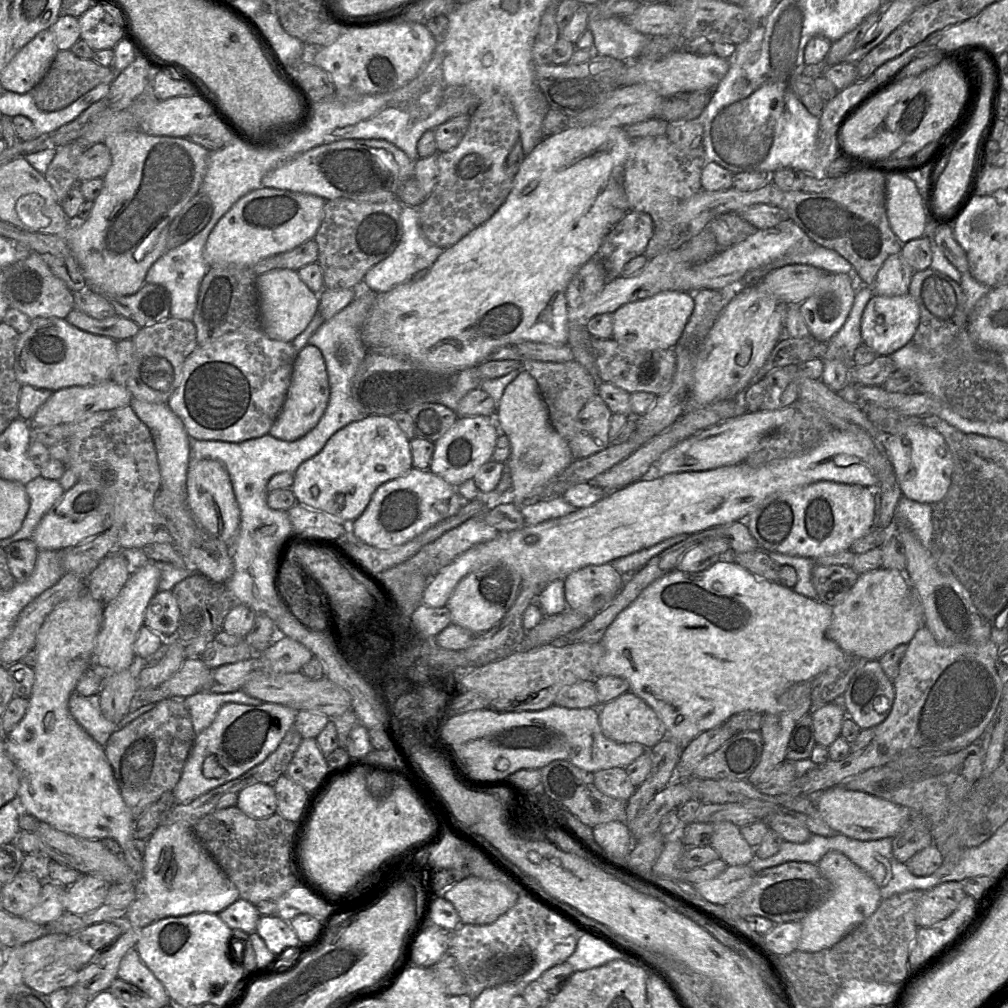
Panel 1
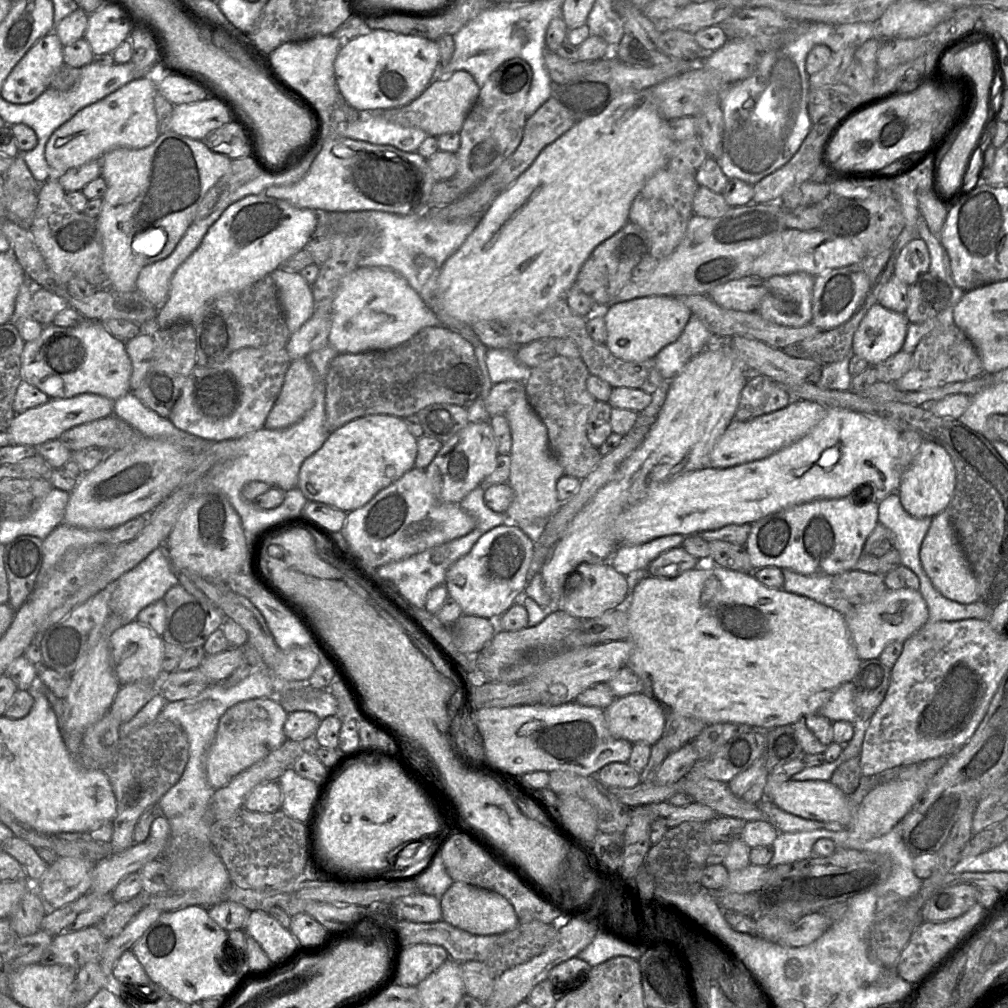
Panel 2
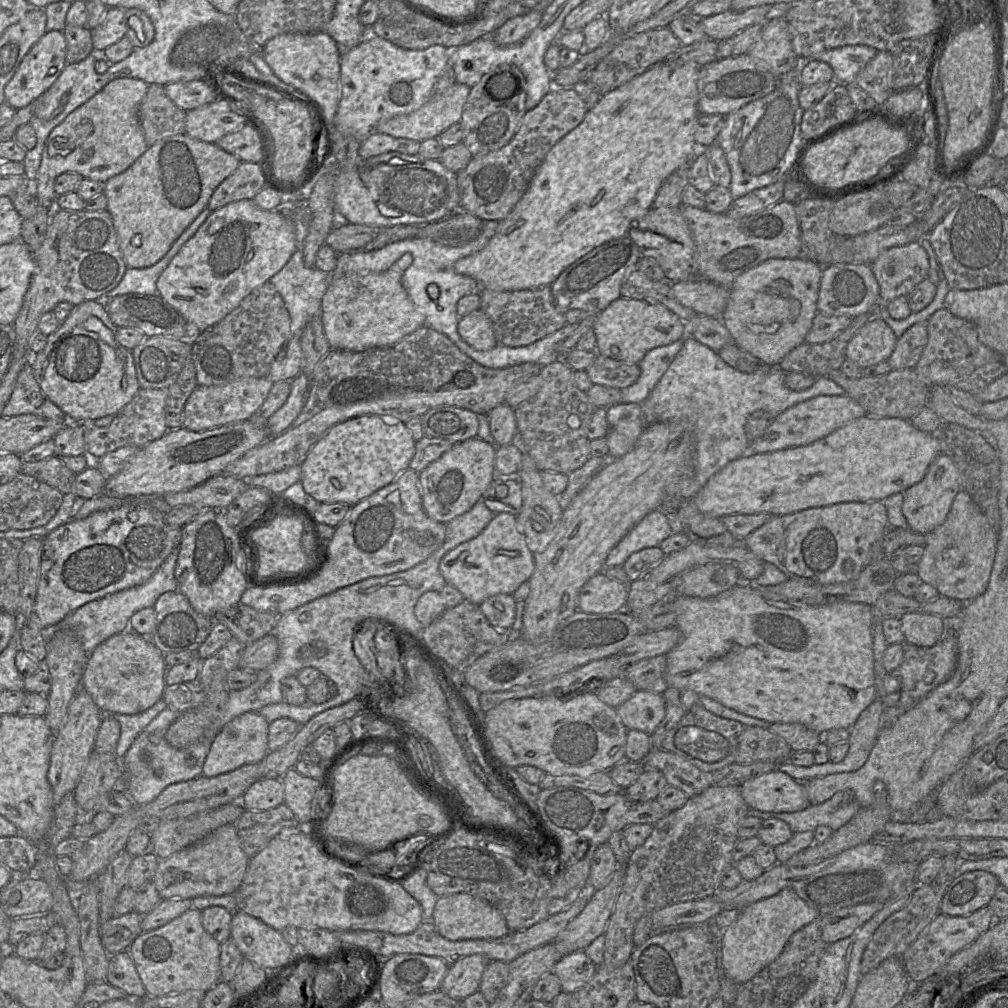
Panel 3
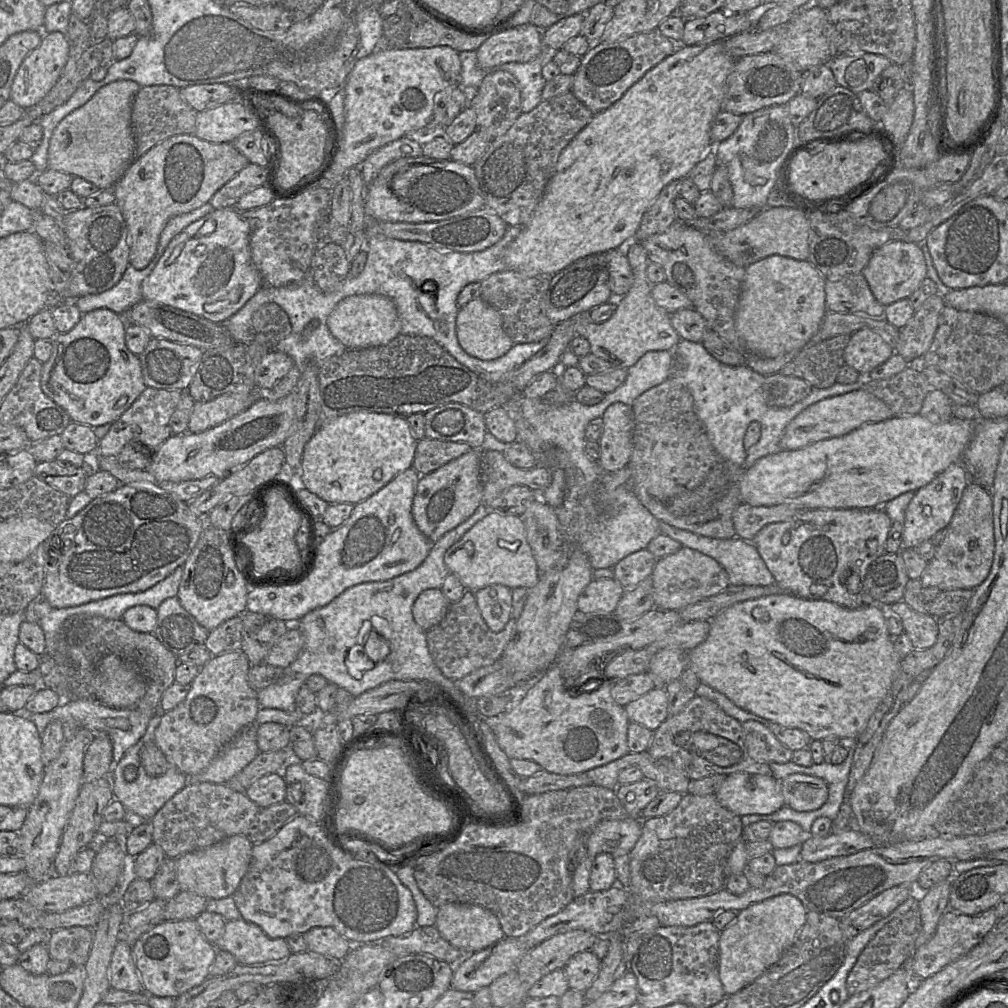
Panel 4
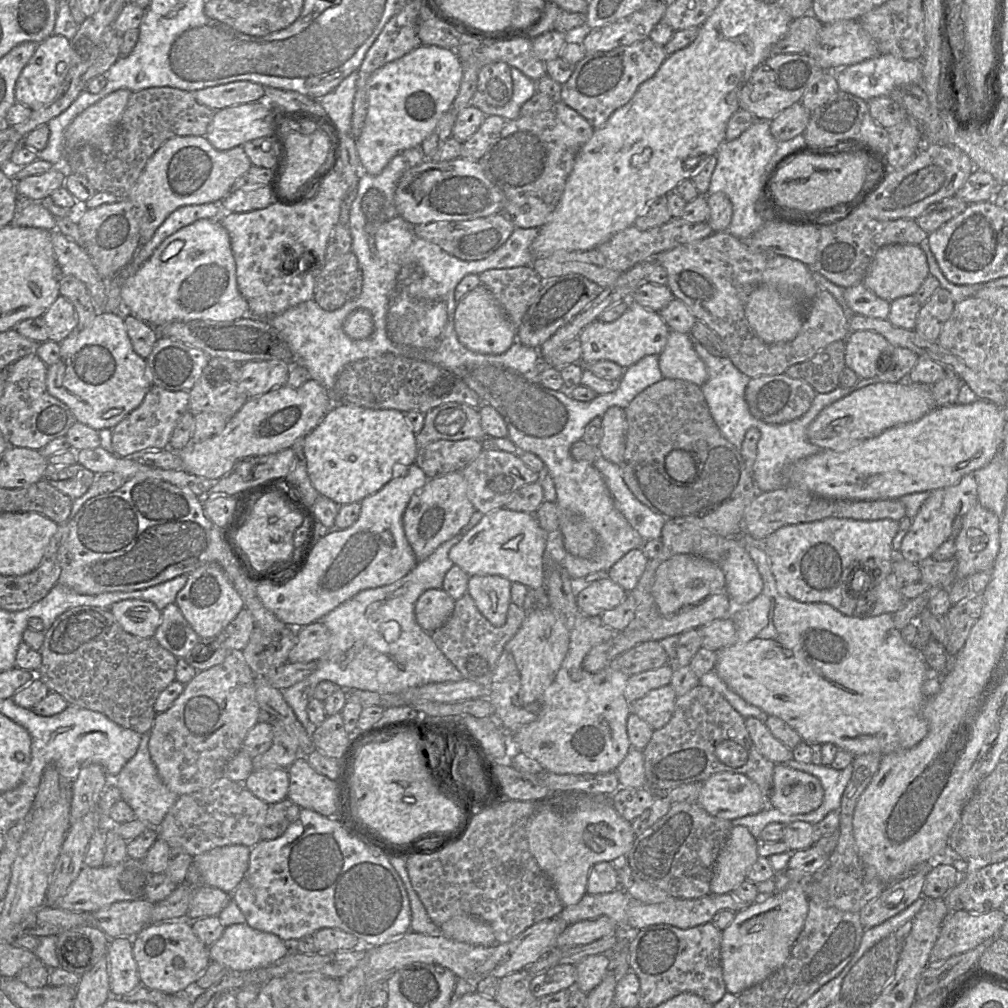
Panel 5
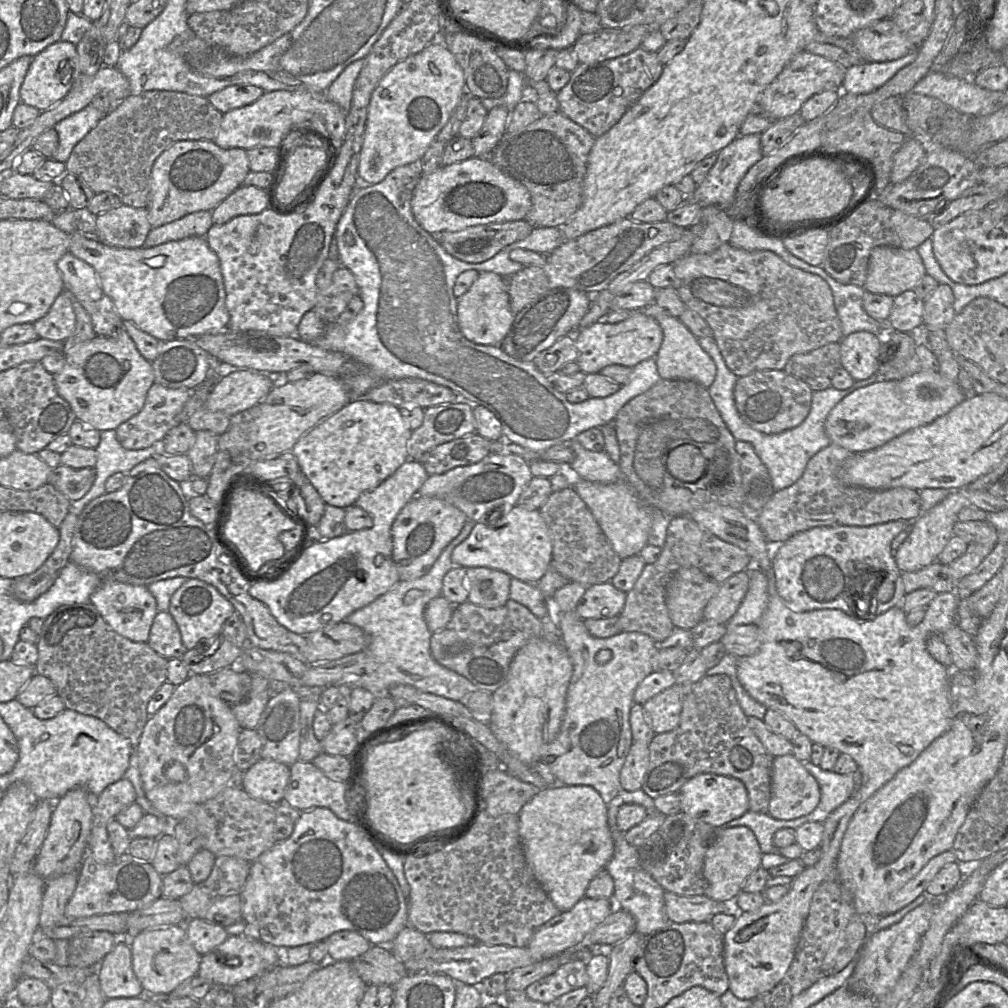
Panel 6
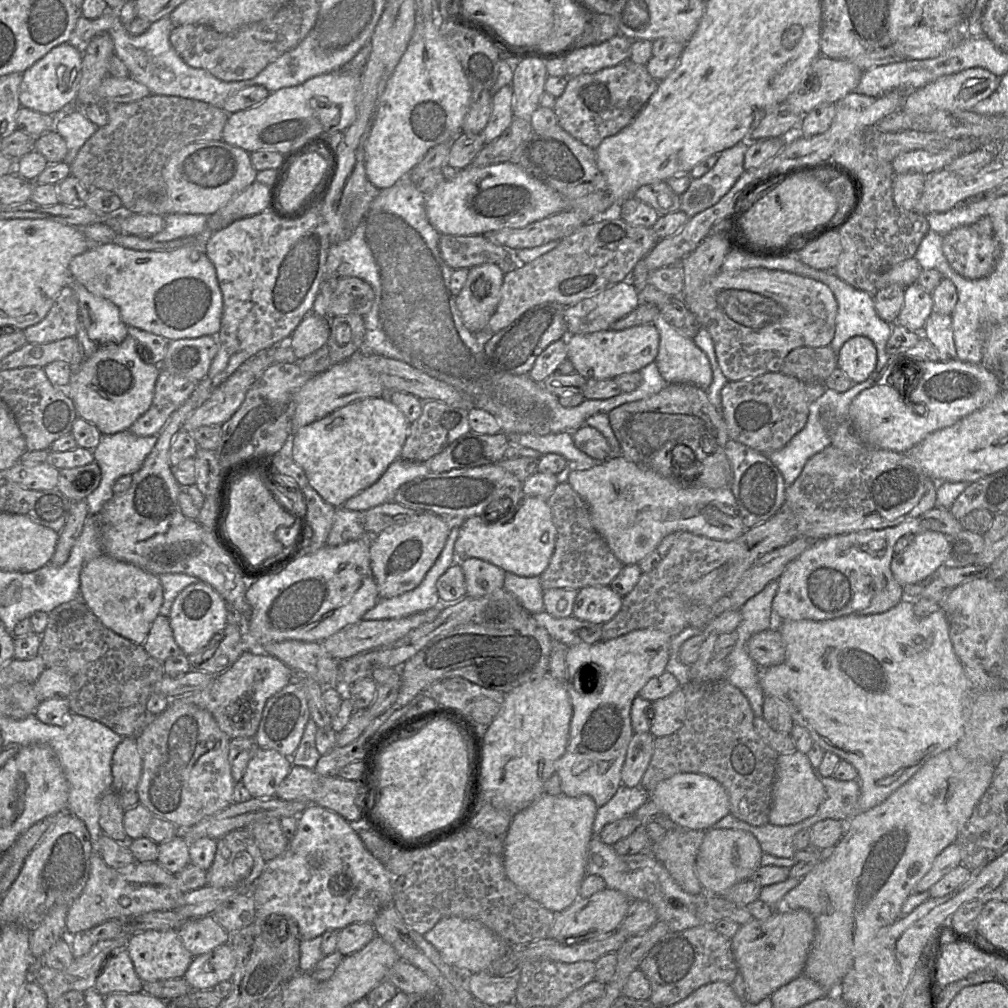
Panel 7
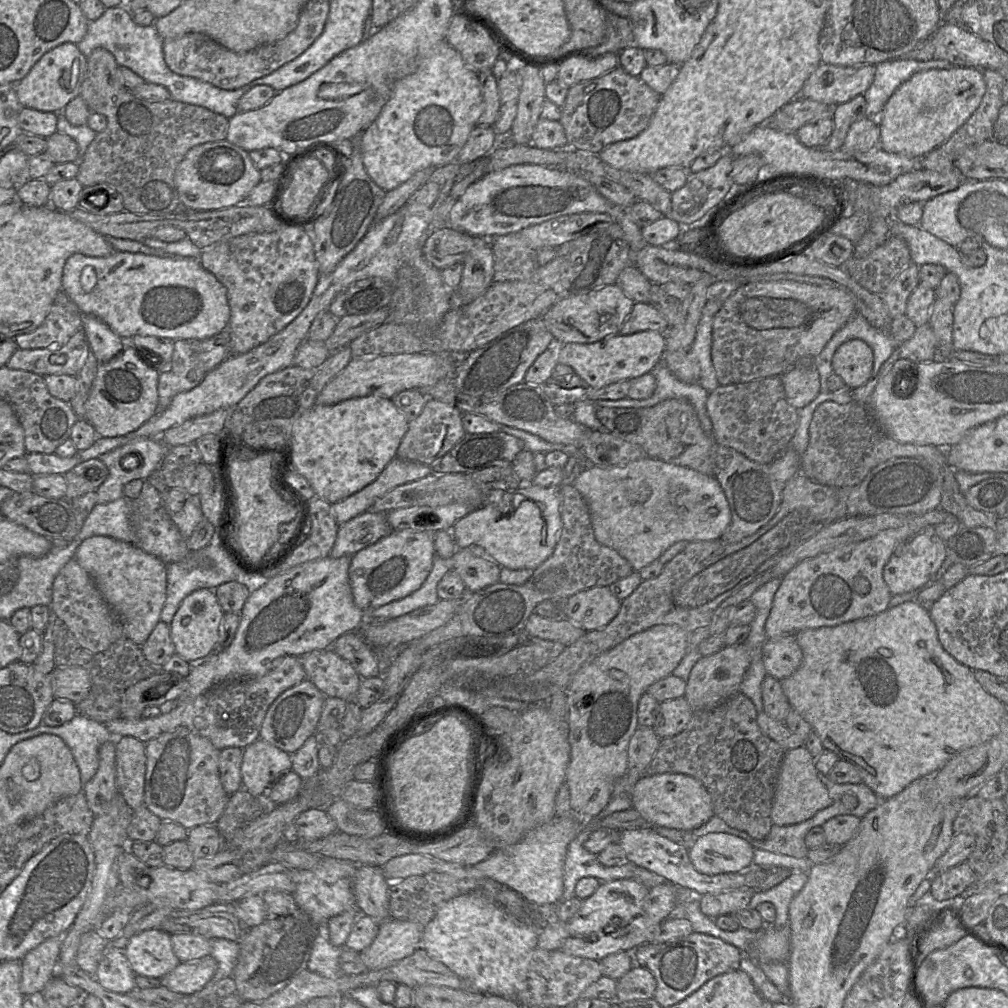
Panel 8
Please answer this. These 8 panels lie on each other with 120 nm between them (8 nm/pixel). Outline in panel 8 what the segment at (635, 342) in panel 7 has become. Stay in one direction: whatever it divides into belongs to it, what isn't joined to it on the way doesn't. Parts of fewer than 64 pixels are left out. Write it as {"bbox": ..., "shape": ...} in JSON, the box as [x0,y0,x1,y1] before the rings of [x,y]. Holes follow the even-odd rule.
{"bbox":[558,330,664,389],"shape":[[[647,330],[630,335],[616,334],[590,344],[564,344],[559,351],[558,363],[570,366],[591,389],[600,389],[651,372],[662,361],[664,351],[664,335]]]}

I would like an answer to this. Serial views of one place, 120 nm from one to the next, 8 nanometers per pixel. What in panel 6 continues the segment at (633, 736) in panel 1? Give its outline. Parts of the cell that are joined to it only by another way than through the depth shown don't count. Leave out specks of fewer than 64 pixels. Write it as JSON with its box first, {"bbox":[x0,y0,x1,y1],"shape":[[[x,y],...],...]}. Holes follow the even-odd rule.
{"bbox":[642,684,682,734],"shape":[[[674,684],[642,704],[648,717],[646,723],[654,734],[669,732],[680,722],[682,711],[682,685]]]}

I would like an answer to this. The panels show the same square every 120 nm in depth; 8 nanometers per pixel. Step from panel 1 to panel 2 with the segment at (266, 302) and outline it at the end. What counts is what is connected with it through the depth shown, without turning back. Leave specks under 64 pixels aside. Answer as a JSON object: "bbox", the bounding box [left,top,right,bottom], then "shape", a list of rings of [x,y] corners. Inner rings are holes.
{"bbox":[269,269,314,334],"shape":[[[277,269],[269,275],[275,282],[286,325],[292,334],[314,314],[311,286],[299,272]]]}

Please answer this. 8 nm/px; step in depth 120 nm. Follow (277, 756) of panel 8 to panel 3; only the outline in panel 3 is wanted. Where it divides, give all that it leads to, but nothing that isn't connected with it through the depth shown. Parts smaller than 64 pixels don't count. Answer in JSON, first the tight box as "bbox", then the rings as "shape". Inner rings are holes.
{"bbox":[240,777,285,811],"shape":[[[265,777],[253,783],[240,799],[245,810],[265,811],[285,803],[282,778]]]}

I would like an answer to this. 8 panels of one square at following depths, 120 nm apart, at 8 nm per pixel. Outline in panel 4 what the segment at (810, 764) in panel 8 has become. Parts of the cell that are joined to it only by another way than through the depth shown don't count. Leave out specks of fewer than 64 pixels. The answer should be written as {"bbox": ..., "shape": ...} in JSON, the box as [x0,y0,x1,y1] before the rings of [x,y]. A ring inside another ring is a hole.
{"bbox":[780,773,828,812],"shape":[[[794,773],[780,781],[785,806],[799,812],[821,808],[828,798],[827,783],[816,776]]]}

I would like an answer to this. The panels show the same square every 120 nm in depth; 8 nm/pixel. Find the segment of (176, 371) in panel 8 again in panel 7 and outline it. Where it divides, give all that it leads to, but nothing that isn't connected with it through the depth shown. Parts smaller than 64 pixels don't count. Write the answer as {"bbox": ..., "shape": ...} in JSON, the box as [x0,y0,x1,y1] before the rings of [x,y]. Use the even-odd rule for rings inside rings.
{"bbox":[128,368,197,437],"shape":[[[160,368],[150,408],[128,430],[140,437],[157,436],[171,414],[191,395],[197,383]]]}

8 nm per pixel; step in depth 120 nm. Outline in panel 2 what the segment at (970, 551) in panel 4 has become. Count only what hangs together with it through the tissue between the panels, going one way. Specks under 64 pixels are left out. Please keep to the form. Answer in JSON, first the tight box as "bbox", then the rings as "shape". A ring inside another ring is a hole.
{"bbox":[920,511,980,604],"shape":[[[946,511],[935,515],[920,549],[922,567],[934,587],[947,599],[970,604],[980,601],[980,591],[970,563],[962,549]]]}

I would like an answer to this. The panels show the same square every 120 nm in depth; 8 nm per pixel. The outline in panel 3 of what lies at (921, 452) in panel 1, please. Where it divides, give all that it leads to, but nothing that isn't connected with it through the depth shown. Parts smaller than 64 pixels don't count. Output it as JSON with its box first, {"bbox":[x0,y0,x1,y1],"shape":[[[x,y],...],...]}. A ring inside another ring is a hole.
{"bbox":[902,452,960,535],"shape":[[[941,452],[930,464],[925,476],[903,493],[902,513],[910,530],[926,535],[941,525],[960,490],[958,469],[951,458]]]}

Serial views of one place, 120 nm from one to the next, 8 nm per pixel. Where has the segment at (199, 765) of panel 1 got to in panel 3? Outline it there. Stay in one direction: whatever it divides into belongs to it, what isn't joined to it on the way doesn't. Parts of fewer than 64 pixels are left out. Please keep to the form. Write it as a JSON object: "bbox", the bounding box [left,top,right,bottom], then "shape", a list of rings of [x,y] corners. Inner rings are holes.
{"bbox":[202,712,268,777],"shape":[[[246,712],[233,718],[218,733],[204,762],[202,776],[215,777],[244,765],[264,760],[268,750],[268,722],[259,712]]]}

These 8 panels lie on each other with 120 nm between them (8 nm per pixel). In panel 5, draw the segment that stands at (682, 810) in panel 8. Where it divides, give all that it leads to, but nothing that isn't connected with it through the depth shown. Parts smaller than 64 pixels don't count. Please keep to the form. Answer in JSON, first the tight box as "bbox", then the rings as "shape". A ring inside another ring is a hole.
{"bbox":[697,772,769,821],"shape":[[[719,772],[702,783],[697,803],[710,815],[732,821],[759,813],[769,806],[769,797],[764,796],[759,786],[747,776],[741,773]]]}

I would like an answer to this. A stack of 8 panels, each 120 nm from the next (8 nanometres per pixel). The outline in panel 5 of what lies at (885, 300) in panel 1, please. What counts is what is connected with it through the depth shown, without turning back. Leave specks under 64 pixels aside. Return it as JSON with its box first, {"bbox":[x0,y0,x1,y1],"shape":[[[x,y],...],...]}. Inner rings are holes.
{"bbox":[845,331,891,379],"shape":[[[852,331],[845,339],[845,365],[853,370],[859,379],[873,378],[877,374],[877,360],[891,346],[880,334],[868,331]]]}

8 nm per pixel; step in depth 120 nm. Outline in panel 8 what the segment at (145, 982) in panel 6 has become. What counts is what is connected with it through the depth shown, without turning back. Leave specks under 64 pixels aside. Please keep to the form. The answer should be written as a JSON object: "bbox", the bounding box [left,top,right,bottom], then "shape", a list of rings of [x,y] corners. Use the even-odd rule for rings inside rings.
{"bbox":[124,929,181,979],"shape":[[[148,929],[134,935],[124,954],[136,975],[157,979],[181,963],[173,951],[171,935],[162,929]]]}

